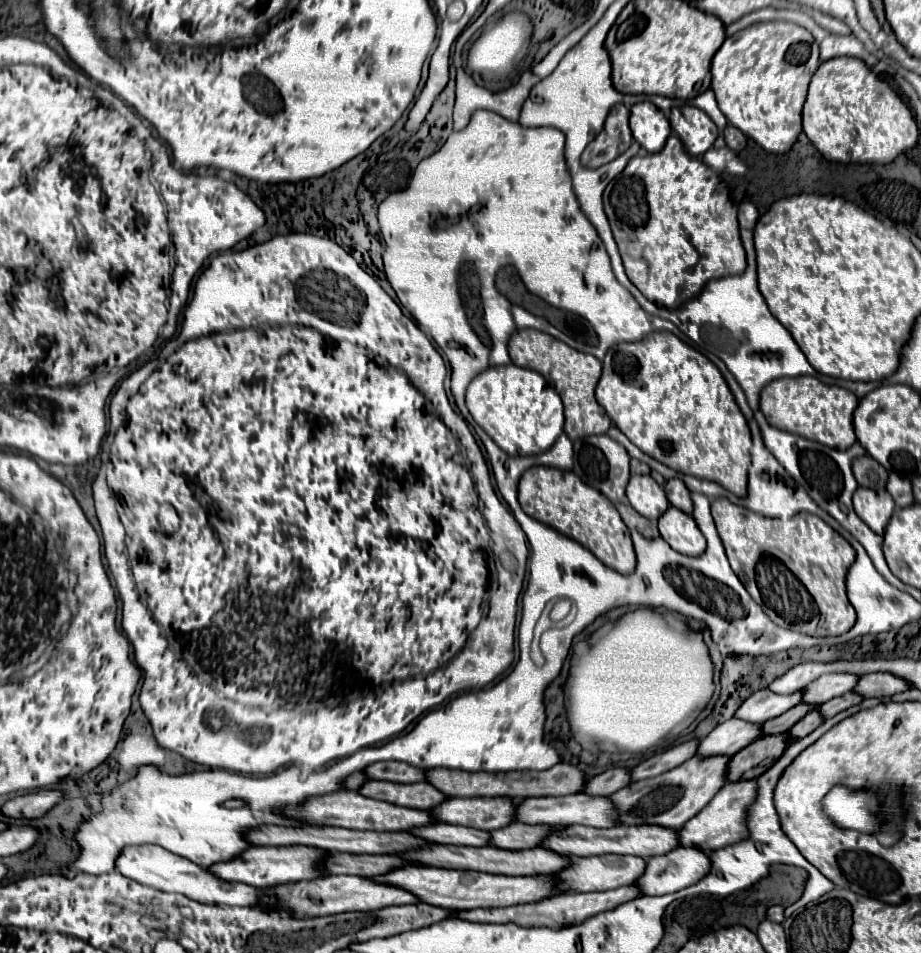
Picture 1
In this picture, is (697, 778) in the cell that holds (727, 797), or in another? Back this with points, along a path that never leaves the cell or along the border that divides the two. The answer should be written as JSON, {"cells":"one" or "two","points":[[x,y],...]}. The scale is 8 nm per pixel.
{"cells":"two","points":[[679,830],[682,829],[682,826],[686,825],[686,822],[690,821],[690,818],[701,813],[713,801],[726,783]]}

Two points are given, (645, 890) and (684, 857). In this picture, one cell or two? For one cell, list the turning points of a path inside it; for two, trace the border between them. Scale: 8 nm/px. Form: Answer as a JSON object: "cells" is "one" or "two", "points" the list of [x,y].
{"cells":"one","points":[[674,881]]}

